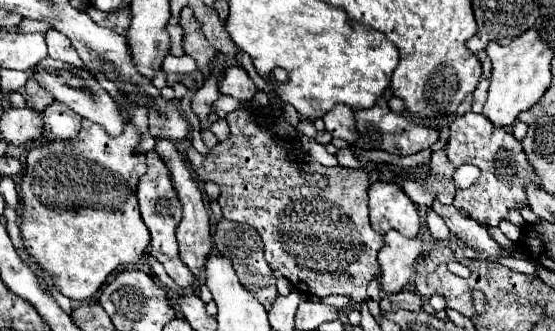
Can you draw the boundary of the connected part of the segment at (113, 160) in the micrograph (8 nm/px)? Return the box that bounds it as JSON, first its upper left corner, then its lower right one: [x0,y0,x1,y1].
[20,92,150,300]

